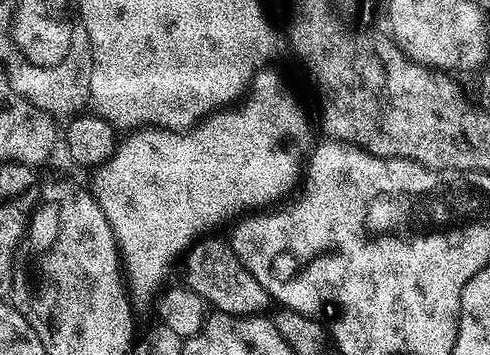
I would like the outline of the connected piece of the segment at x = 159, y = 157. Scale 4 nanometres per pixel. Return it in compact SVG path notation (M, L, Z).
M263 68L254 75L248 86L248 93L241 101L231 105L229 108L219 108L215 110L214 113L206 115L205 118L199 121L197 126L191 126L189 130L179 132L177 130L164 130L161 128L138 128L133 132L127 133L125 137L123 137L127 138L124 139L123 142L121 139L121 141L115 145L114 153L93 171L95 174L92 193L95 200L100 204L100 208L104 212L104 216L108 220L108 224L114 233L114 239L118 245L118 253L120 255L120 266L124 271L125 281L128 283L131 291L134 289L143 290L146 294L156 293L158 285L169 276L170 265L172 265L197 238L202 238L205 234L212 233L217 226L222 226L225 222L231 221L230 223L233 223L235 220L241 219L247 212L254 212L259 208L273 207L275 204L278 204L273 204L273 202L280 201L282 196L288 193L294 185L296 185L295 187L299 185L300 175L304 170L303 162L312 146L312 141L310 142L310 122L306 119L306 110L298 103L297 96L282 83L281 76L278 75L276 71L270 69L271 68Z

